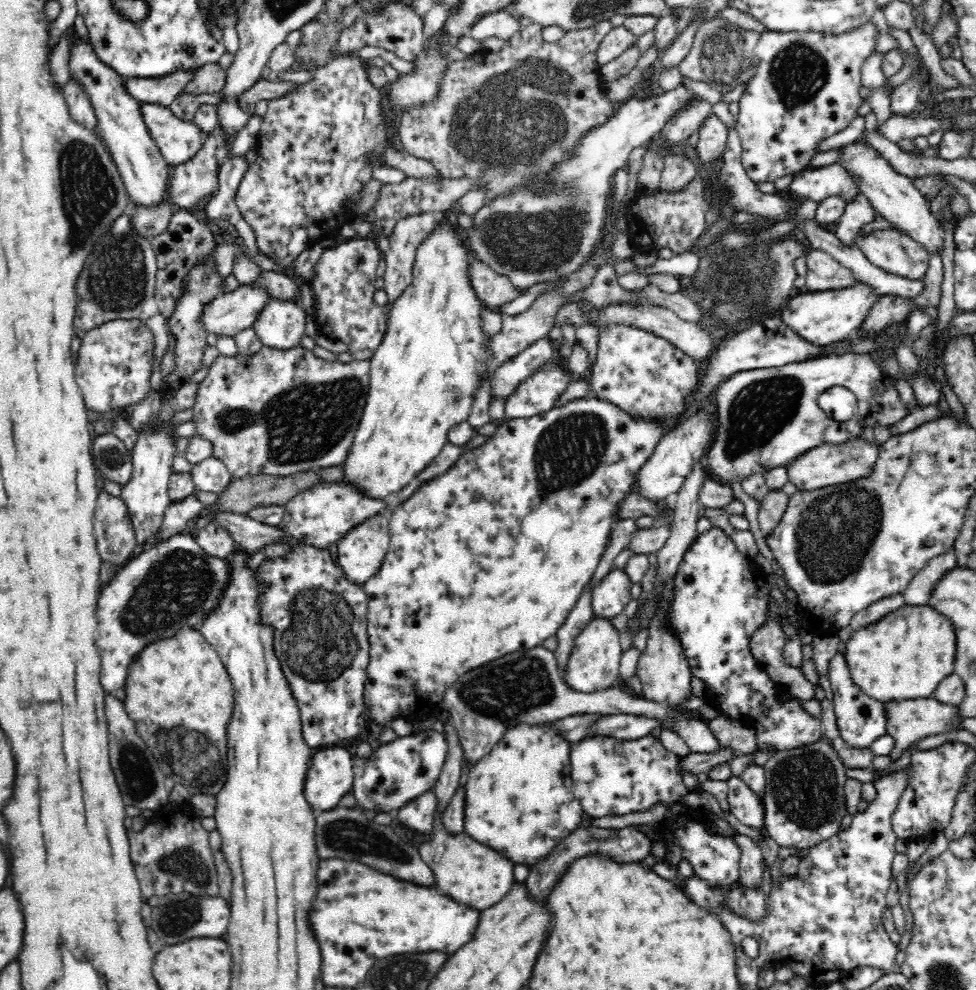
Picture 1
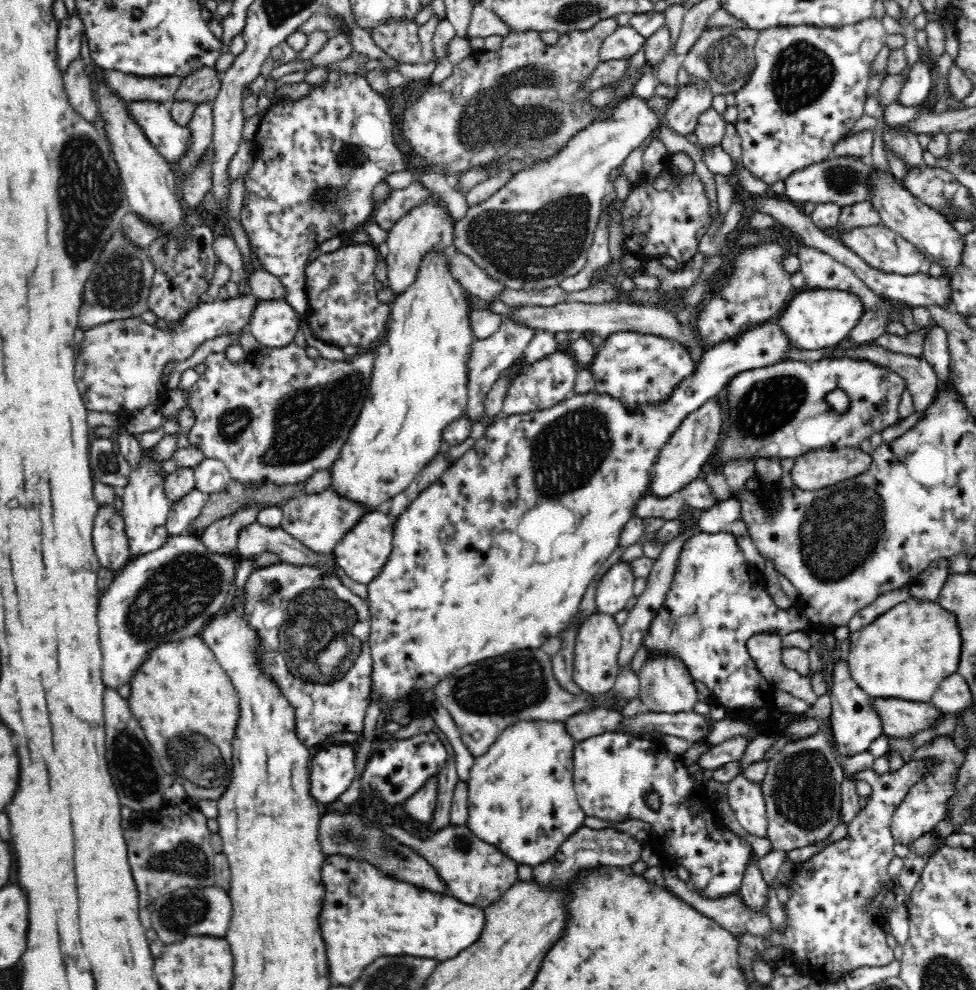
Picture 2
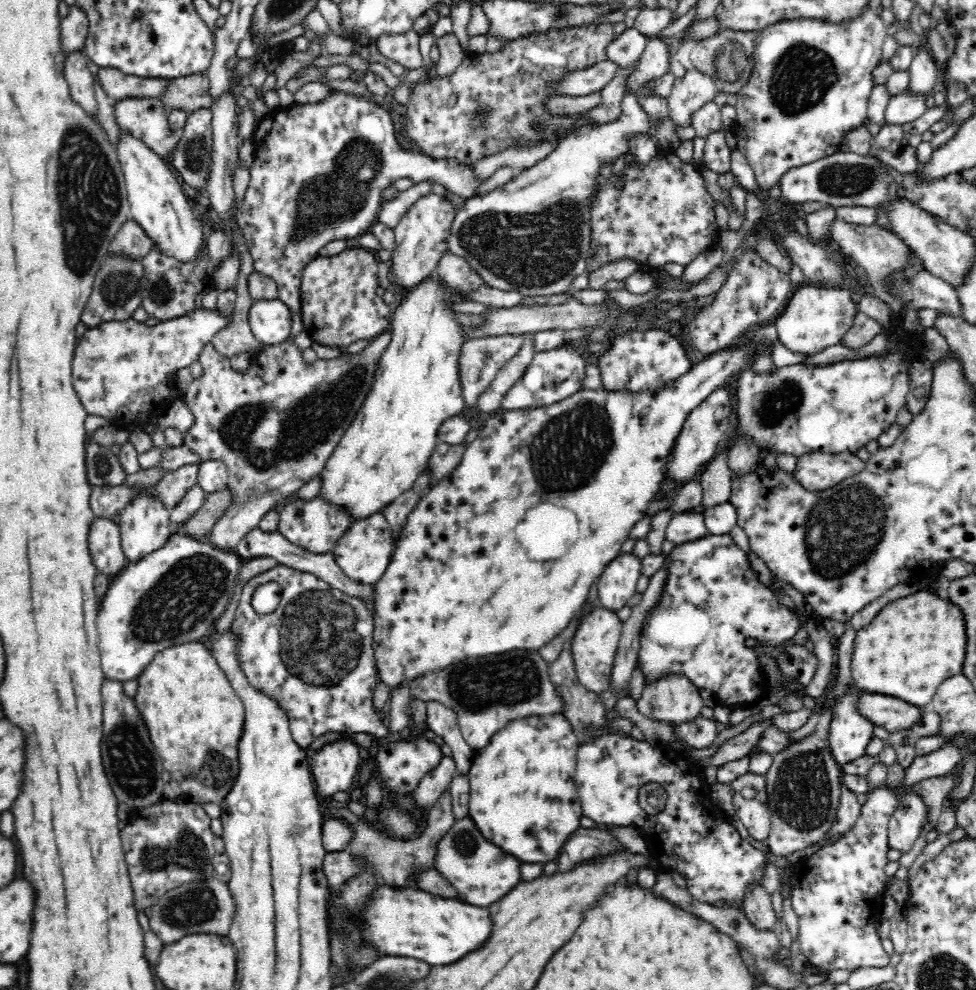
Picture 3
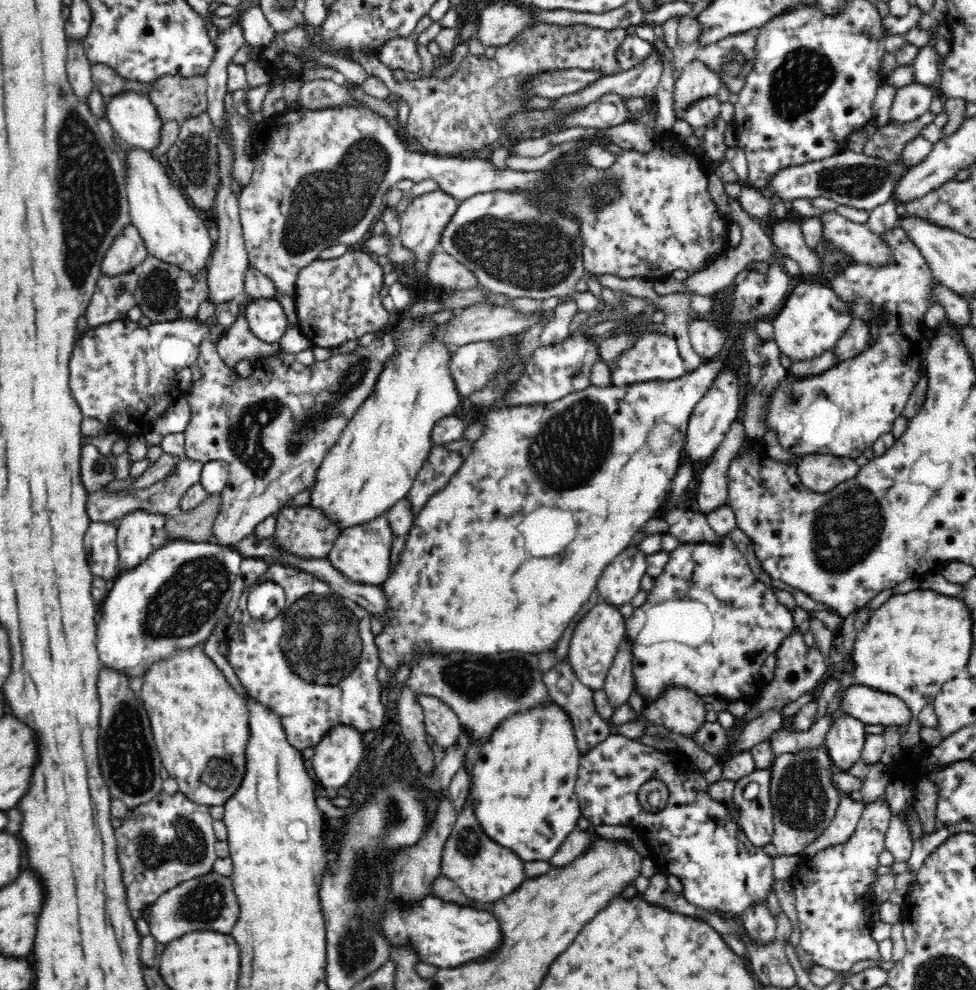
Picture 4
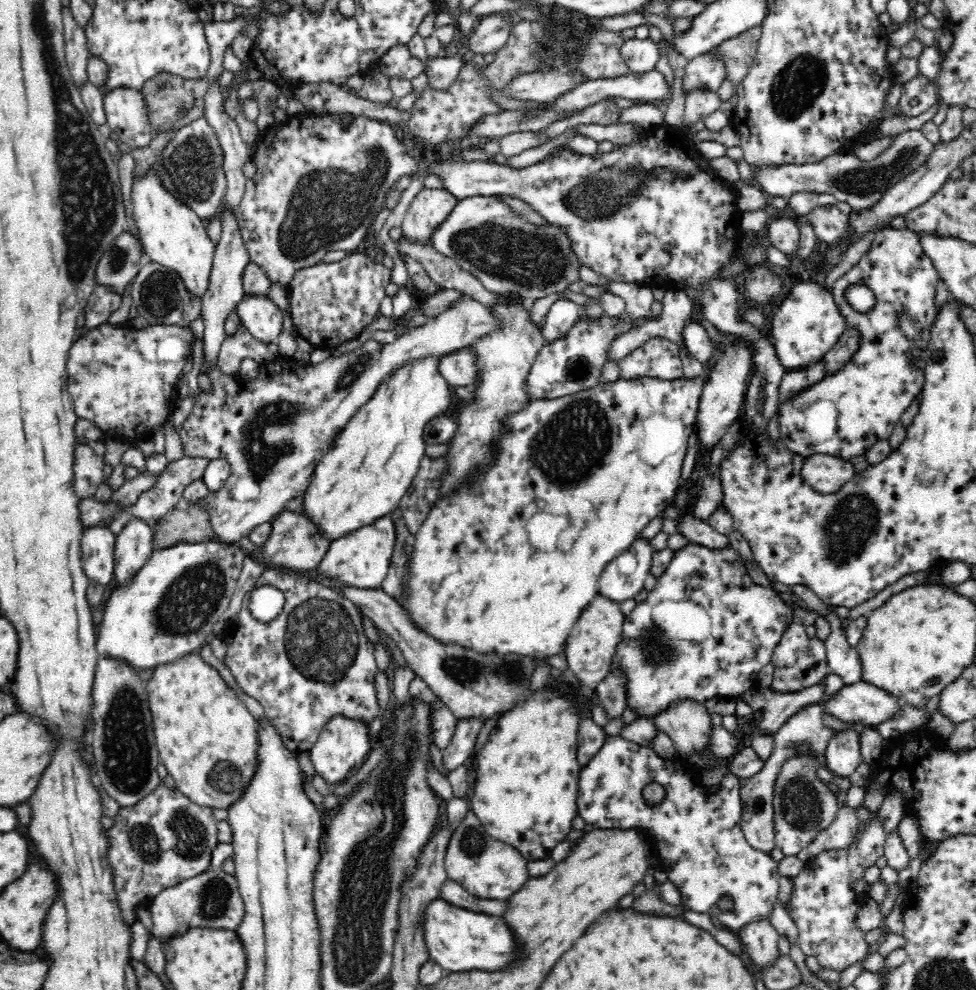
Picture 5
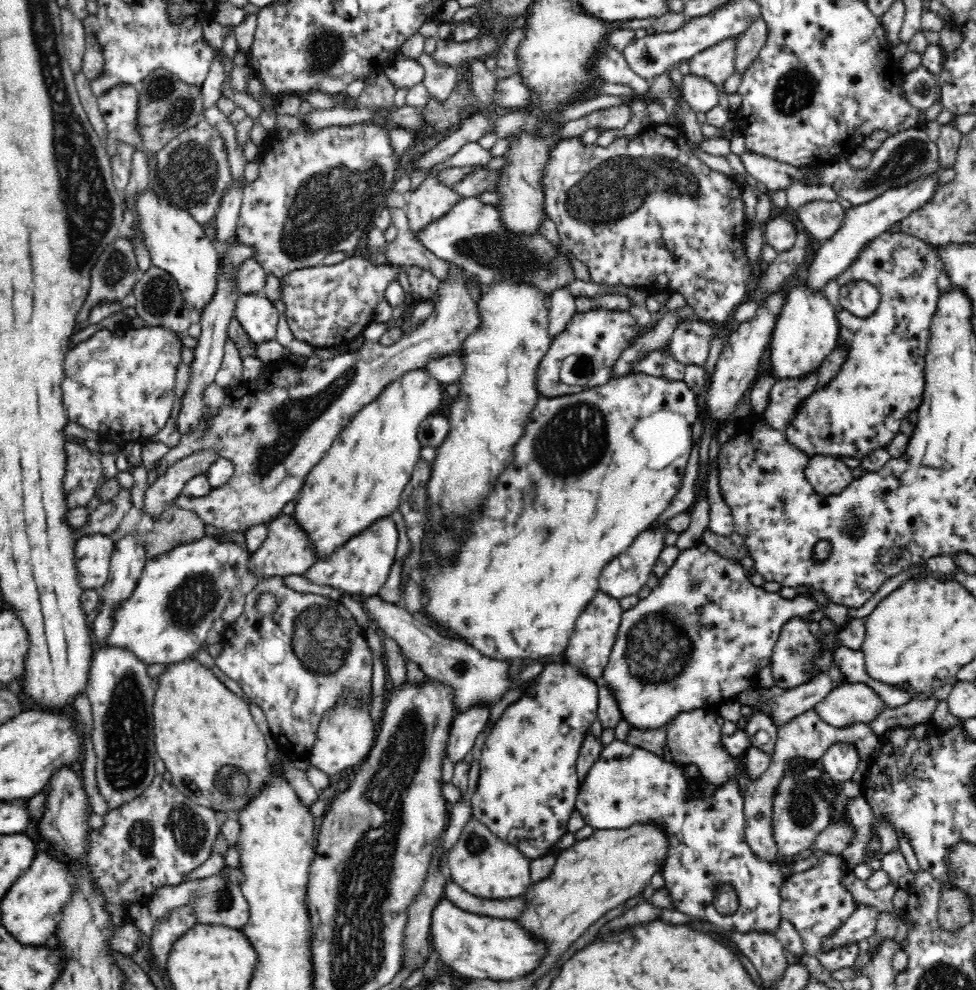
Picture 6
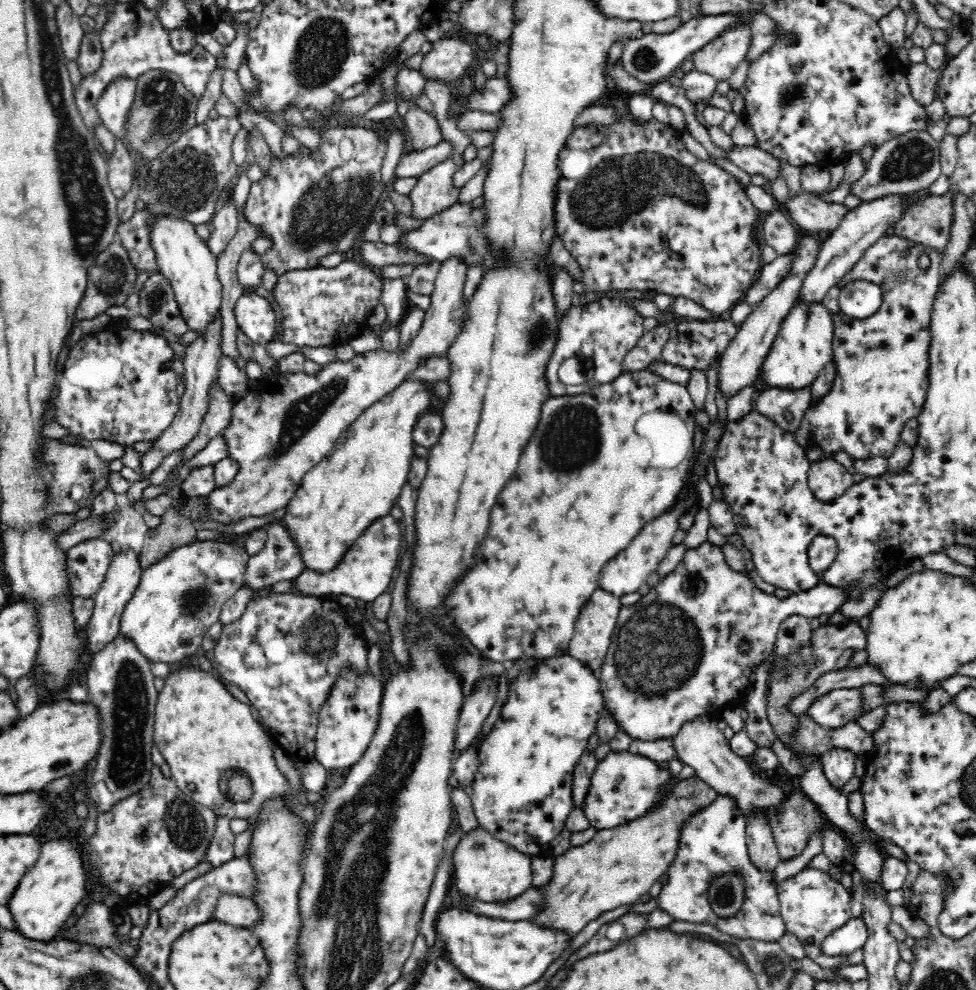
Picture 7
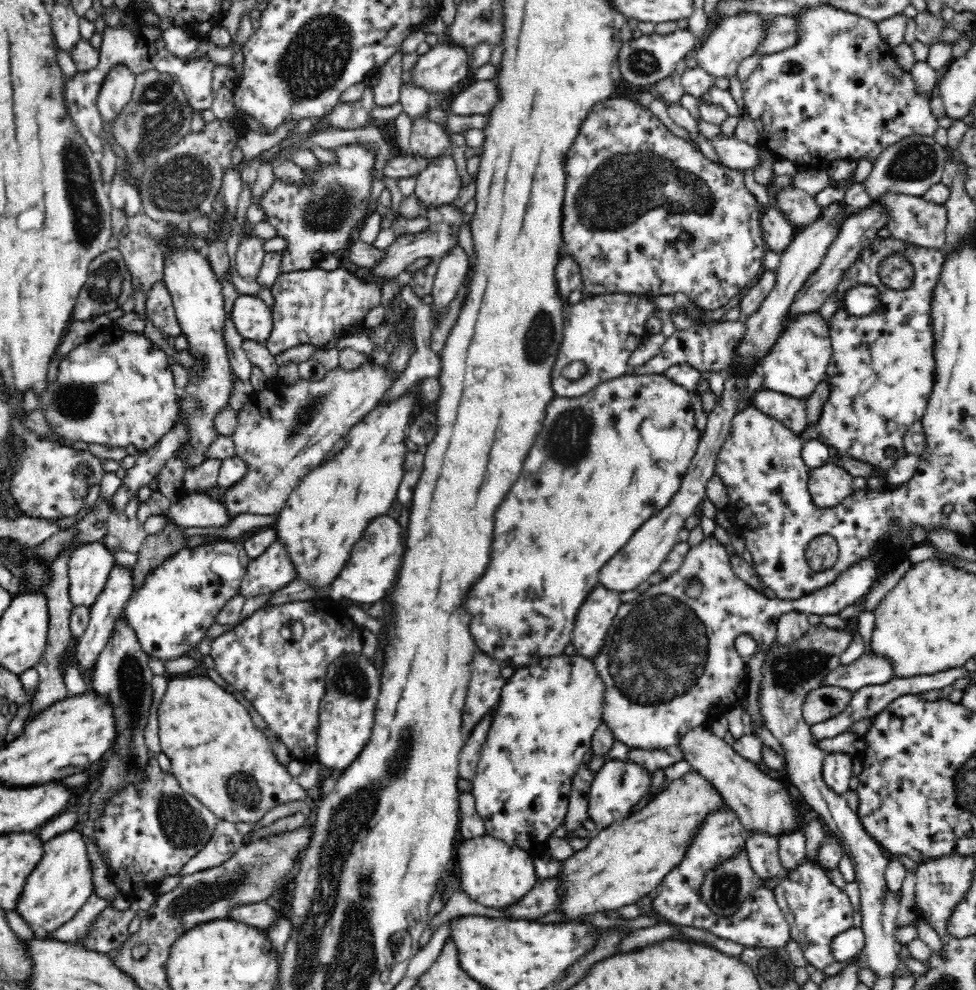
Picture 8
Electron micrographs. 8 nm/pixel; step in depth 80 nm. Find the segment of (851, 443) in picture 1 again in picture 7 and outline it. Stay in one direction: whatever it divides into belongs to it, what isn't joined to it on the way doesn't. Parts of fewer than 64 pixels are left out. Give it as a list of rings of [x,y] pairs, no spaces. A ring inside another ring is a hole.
[[[826,456],[809,464],[807,481],[816,498],[826,502],[836,499],[854,484],[852,474],[832,456]]]

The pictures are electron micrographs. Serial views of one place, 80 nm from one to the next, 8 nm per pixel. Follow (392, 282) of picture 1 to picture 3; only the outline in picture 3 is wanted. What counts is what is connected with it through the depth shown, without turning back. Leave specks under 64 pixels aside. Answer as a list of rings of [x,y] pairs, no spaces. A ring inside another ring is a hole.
[[[435,190],[414,202],[408,212],[402,216],[393,228],[393,249],[391,250],[391,281],[399,284],[402,292],[409,290],[416,283],[422,282],[436,270],[440,260],[448,253],[448,236],[457,210],[452,202]]]

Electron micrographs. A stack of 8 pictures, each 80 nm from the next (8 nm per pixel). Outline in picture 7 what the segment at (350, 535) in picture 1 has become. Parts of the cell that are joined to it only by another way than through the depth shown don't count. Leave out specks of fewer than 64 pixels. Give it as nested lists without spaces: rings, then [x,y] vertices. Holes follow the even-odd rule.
[[[392,515],[375,520],[362,536],[353,542],[352,546],[340,557],[330,571],[306,569],[293,580],[296,594],[330,597],[332,594],[347,594],[355,599],[371,601],[382,594],[393,582],[397,573],[398,556],[402,550],[402,530],[399,521]]]

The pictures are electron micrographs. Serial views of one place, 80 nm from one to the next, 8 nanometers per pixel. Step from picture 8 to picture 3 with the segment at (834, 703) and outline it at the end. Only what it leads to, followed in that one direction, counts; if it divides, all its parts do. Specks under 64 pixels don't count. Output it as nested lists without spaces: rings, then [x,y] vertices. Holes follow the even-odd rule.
[[[865,692],[860,696],[860,711],[889,733],[910,731],[914,724],[922,720],[923,709],[892,696],[868,695]]]

